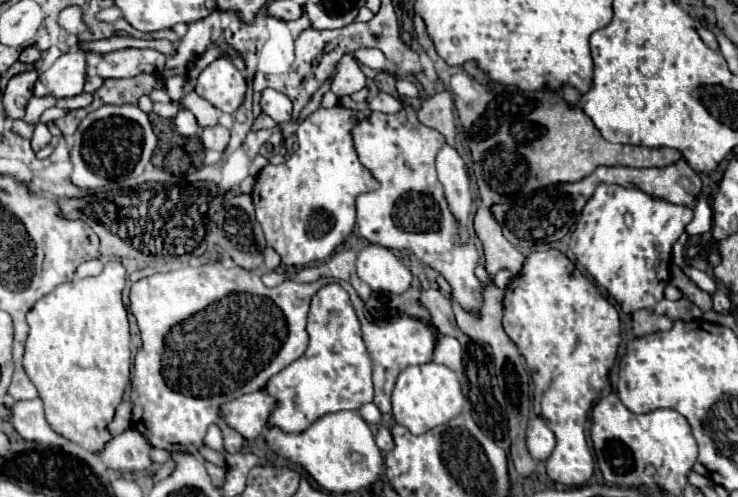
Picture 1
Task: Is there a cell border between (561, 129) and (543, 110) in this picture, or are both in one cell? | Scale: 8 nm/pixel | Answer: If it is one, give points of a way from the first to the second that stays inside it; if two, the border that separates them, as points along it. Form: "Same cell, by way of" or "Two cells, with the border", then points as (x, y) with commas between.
Same cell, by way of (551, 119)

